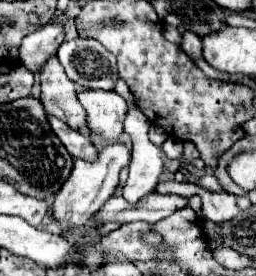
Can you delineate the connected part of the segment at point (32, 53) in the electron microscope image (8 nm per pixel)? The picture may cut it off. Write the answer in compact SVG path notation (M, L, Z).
M52 22L22 40L20 46L20 64L32 72L38 72L44 62L56 54L60 44L64 42L66 26Z

